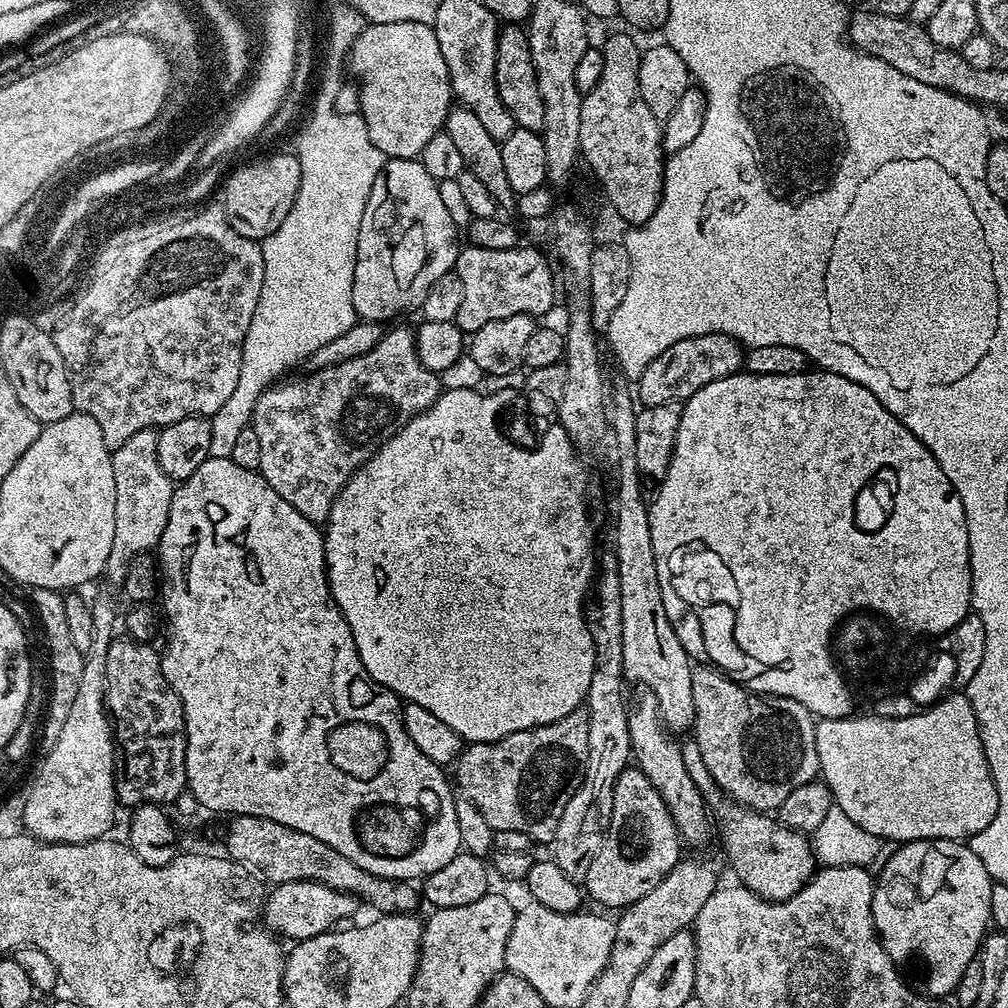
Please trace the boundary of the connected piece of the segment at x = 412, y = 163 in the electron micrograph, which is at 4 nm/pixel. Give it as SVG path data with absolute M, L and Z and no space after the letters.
M385 159L378 178L370 190L366 210L362 214L362 226L358 230L358 250L354 266L352 301L357 317L364 322L385 322L395 312L407 308L419 309L430 286L442 278L442 274L453 271L456 266L456 234L458 227L450 218L445 203L439 194L438 181L420 165L419 159Z

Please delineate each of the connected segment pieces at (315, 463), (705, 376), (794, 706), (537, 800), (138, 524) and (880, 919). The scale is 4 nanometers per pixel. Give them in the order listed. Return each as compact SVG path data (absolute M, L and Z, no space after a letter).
M411 327L385 331L374 350L358 358L350 358L338 366L318 368L307 374L309 376L300 376L281 388L272 386L265 390L252 410L250 426L254 434L258 434L258 442L262 442L262 462L258 469L260 475L307 520L324 522L344 483L367 461L370 452L364 449L364 444L375 438L376 431L387 433L397 422L407 421L413 414L426 411L440 395L442 385L437 373L422 366Z
M707 332L694 338L682 338L674 342L674 346L662 350L662 354L654 358L654 362L644 367L644 373L638 381L639 403L644 406L658 406L671 400L688 400L695 392L702 390L702 386L741 371L744 354L745 349L740 341L733 340L726 332Z
M711 666L693 667L690 690L694 690L694 739L702 754L702 762L706 762L706 770L710 770L725 797L751 808L753 812L768 814L779 809L780 804L786 802L794 790L798 790L798 786L817 779L820 763L816 749L816 724L806 706L785 696L749 692L744 685Z
M577 710L575 712L572 712L570 715L568 715L566 718L562 718L561 720L555 720L553 724L539 724L536 728L527 728L526 730L522 730L521 732L515 732L514 734L510 734L509 736L503 736L500 740L493 740L490 744L474 744L469 743L467 747L461 751L459 757L458 757L458 763L455 765L456 768L456 780L455 783L458 785L460 783L460 788L463 793L463 795L468 799L474 806L478 806L478 810L482 814L482 818L486 818L486 822L490 822L490 826L492 829L494 829L496 832L501 832L502 830L522 830L522 834L526 834L529 836L532 841L534 842L540 842L540 840L544 840L547 838L555 837L556 835L556 827L558 826L558 822L562 818L562 810L566 810L566 802L570 802L570 798L575 794L575 792L578 791L580 788L581 782L584 780L584 771L586 770L586 762L588 761L588 714L587 711L584 710Z
M151 428L138 430L138 434L122 442L122 446L111 449L114 466L114 546L110 546L110 558L106 569L118 586L125 583L129 565L138 554L152 552L166 530L170 518L170 502L174 481L158 466L158 438Z
M910 840L901 843L897 848L900 849L885 862L880 876L878 872L874 880L872 889L872 921L876 927L876 934L880 938L880 943L884 945L884 949L888 951L888 957L893 962L901 962L900 960L904 960L907 956L912 956L917 952L924 959L925 966L928 967L929 990L936 996L951 997L956 991L962 974L966 974L966 966L970 966L970 962L977 959L980 946L983 944L984 937L989 931L991 921L991 888L994 883L992 875L988 873L986 866L982 866L982 858L978 858L978 854L974 854L972 847L959 840Z

